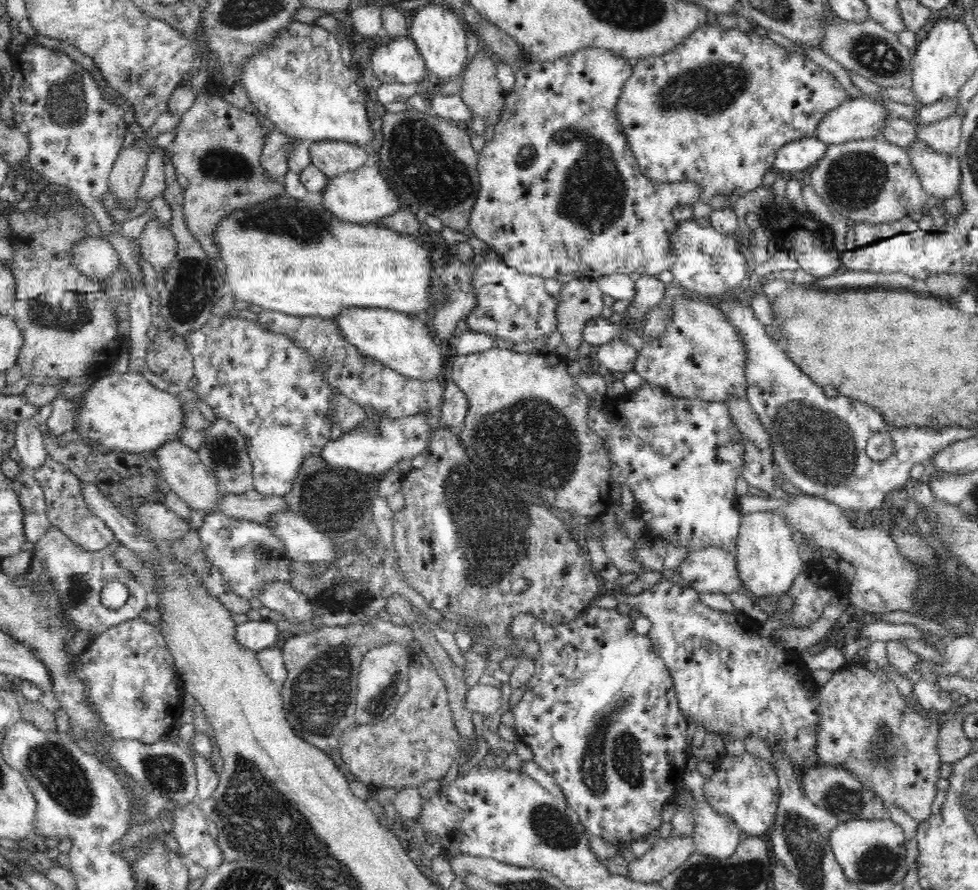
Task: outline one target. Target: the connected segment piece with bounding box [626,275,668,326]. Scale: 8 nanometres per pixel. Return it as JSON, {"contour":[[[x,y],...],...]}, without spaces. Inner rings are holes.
{"contour":[[[642,275],[635,282],[636,302],[630,302],[626,315],[629,323],[642,325],[646,311],[649,311],[662,297],[667,289],[657,275]]]}

